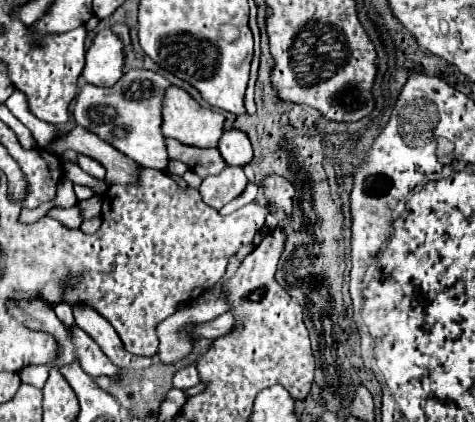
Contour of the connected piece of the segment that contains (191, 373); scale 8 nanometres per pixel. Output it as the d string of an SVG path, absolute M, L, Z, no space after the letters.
M185 367L185 369L177 371L175 377L173 377L173 385L177 389L189 389L189 387L195 387L197 383L199 383L199 379L197 379L197 369L195 367Z

